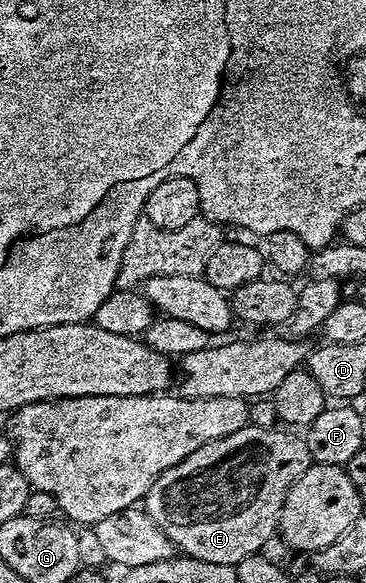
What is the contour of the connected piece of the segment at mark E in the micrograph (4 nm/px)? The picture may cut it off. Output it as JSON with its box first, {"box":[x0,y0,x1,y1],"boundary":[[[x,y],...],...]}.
{"box":[142,423,313,565],"boundary":[[[253,423],[243,425],[238,431],[226,435],[217,441],[203,445],[194,451],[189,459],[212,459],[216,451],[224,451],[230,447],[230,441],[238,441],[236,445],[252,439],[252,489],[222,489],[212,495],[202,493],[196,501],[190,495],[190,505],[180,505],[178,491],[178,473],[184,471],[182,463],[170,467],[162,473],[152,485],[142,502],[145,513],[162,527],[162,531],[173,543],[173,546],[183,556],[193,557],[202,563],[222,563],[237,565],[250,555],[261,552],[264,544],[273,536],[277,536],[280,527],[280,512],[282,511],[288,493],[294,483],[305,473],[313,460],[308,450],[307,440],[303,436],[295,437],[295,432],[279,433],[279,428],[260,429]]]}

